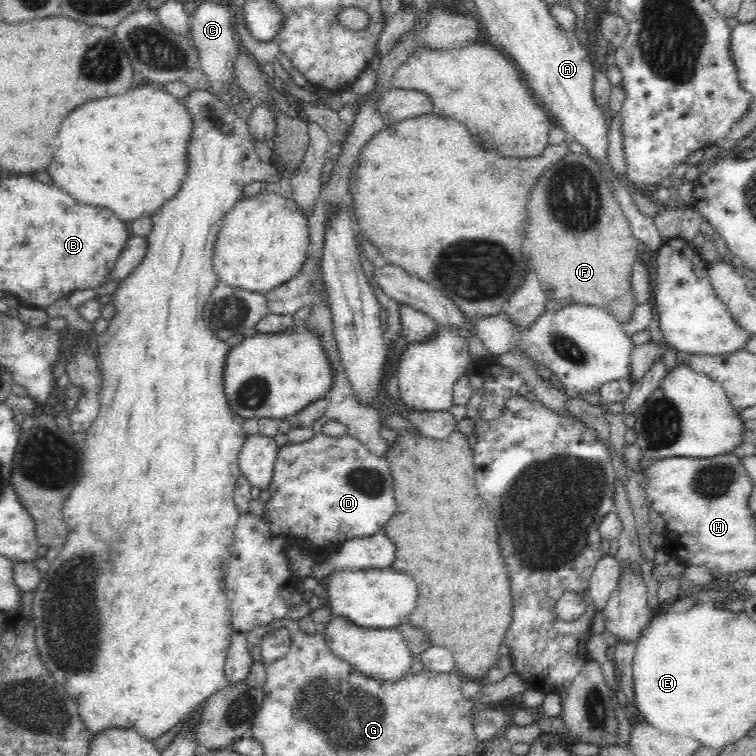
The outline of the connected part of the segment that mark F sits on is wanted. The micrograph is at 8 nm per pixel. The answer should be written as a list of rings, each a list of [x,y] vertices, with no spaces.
[[[566,154],[536,178],[527,194],[525,209],[528,216],[525,245],[546,297],[550,301],[588,304],[606,310],[620,324],[632,318],[630,315],[637,305],[631,291],[631,271],[642,246],[634,237],[632,227],[603,179],[597,163],[583,154]]]

